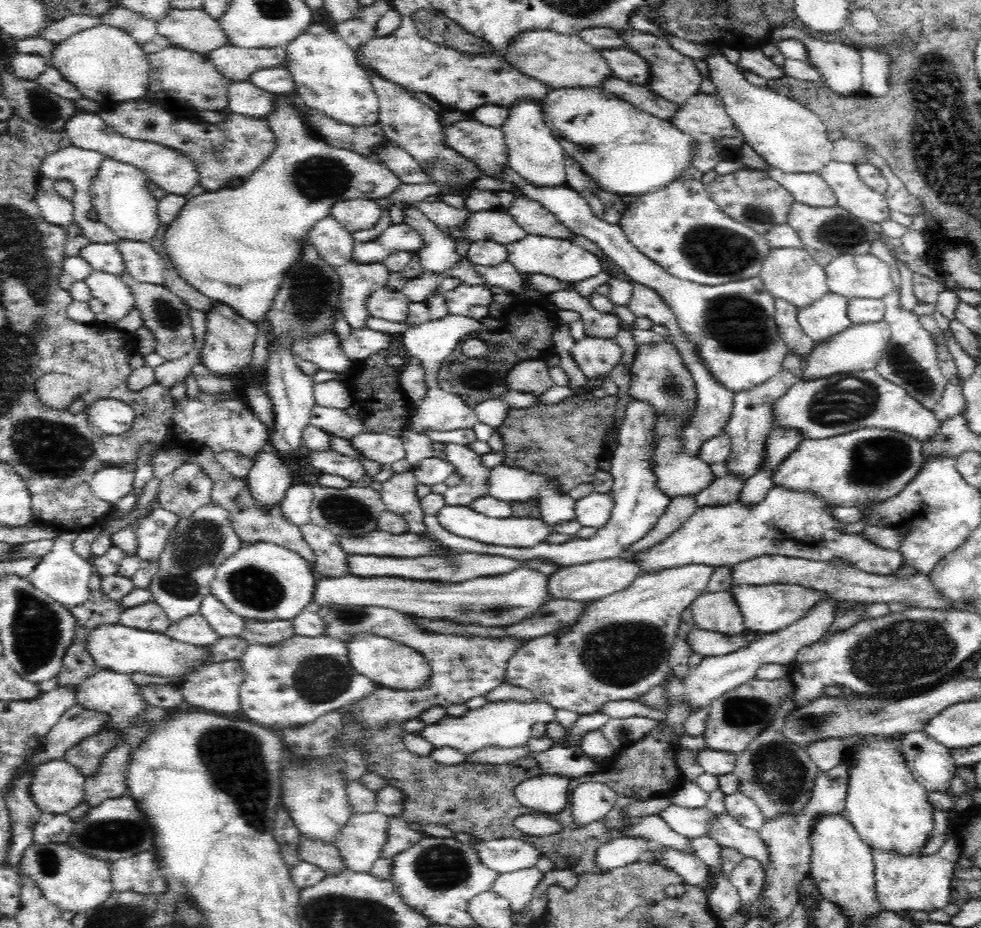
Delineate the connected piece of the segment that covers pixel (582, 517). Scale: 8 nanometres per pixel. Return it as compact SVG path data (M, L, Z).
M594 492L575 502L574 516L580 526L597 530L606 524L612 507L610 495Z

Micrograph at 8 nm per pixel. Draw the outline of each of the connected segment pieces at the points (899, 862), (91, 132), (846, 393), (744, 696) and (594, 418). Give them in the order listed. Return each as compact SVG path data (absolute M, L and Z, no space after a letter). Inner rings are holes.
M956 836L948 838L945 845L931 855L888 856L881 852L873 852L876 867L876 881L878 881L878 895L888 911L894 912L936 912L944 910L951 903L952 877L954 876L958 860L962 858L964 843Z
M80 110L66 126L66 132L72 144L88 150L99 152L108 160L127 164L139 170L152 184L170 194L184 195L197 185L197 172L193 162L187 157L172 149L164 148L158 144L146 143L141 140L132 140L122 136L97 113Z
M876 369L832 373L809 379L803 376L772 403L769 424L773 430L797 434L799 440L803 442L826 440L862 428L880 428L901 432L911 436L920 444L932 444L934 440L938 440L938 436L942 432L942 424L932 412L926 412L904 388L894 384L891 380L886 380Z
M791 676L768 681L755 679L720 696L712 702L708 729L704 734L708 749L730 750L738 754L745 752L758 736L766 733L775 724L787 704L795 702L796 696L796 686Z
M590 390L555 405L539 405L531 411L510 410L497 424L504 439L504 464L546 473L558 480L559 491L563 493L570 493L582 484L593 484L599 460L607 448L604 433L616 418L617 400L617 394L600 398Z

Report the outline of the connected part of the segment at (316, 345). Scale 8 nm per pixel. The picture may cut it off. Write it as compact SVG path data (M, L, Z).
M328 332L316 341L309 339L297 343L295 350L297 350L297 356L303 356L304 360L314 362L322 369L348 374L349 368L352 368L352 361L347 359L338 343L336 334Z

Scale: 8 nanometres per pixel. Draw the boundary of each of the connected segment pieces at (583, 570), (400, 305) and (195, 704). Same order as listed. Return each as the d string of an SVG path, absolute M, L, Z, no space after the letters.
M628 559L600 560L590 564L564 567L547 575L546 592L550 599L591 601L626 588L639 574L639 570Z
M388 285L372 291L363 299L363 305L369 316L390 322L406 322L408 304L410 299L402 291Z
M240 662L212 664L194 672L188 678L189 680L181 688L181 694L184 705L188 705L193 711L220 717L228 716L228 718L243 714L240 692L244 683L244 669Z

